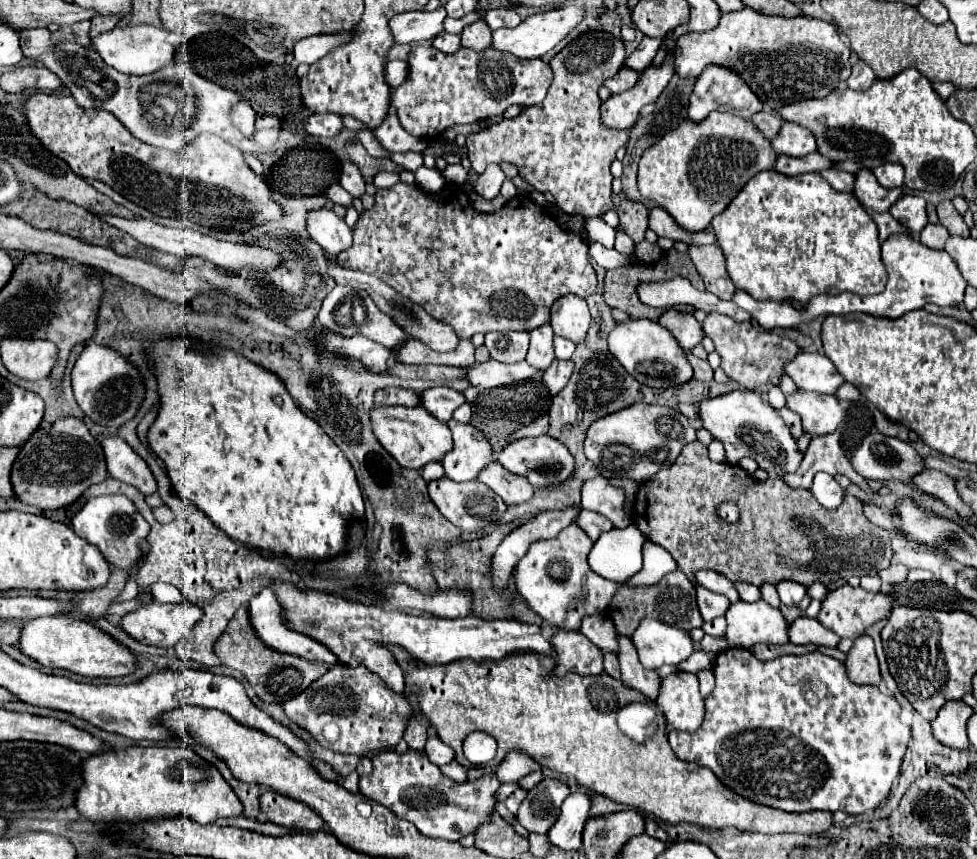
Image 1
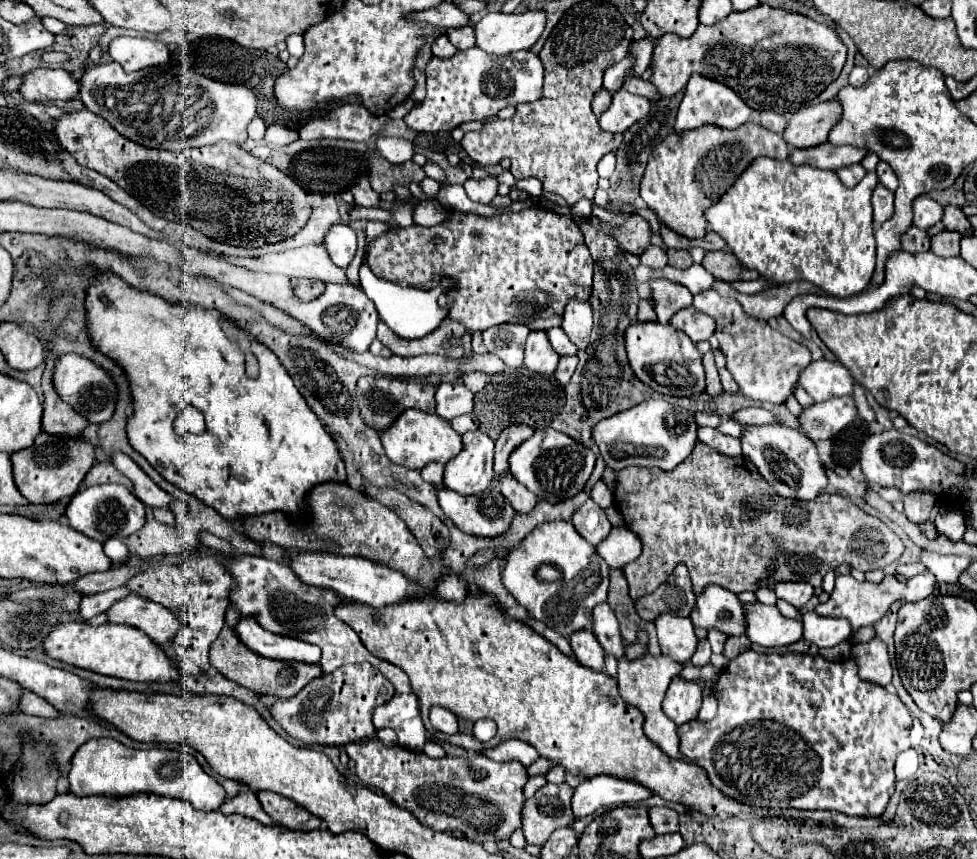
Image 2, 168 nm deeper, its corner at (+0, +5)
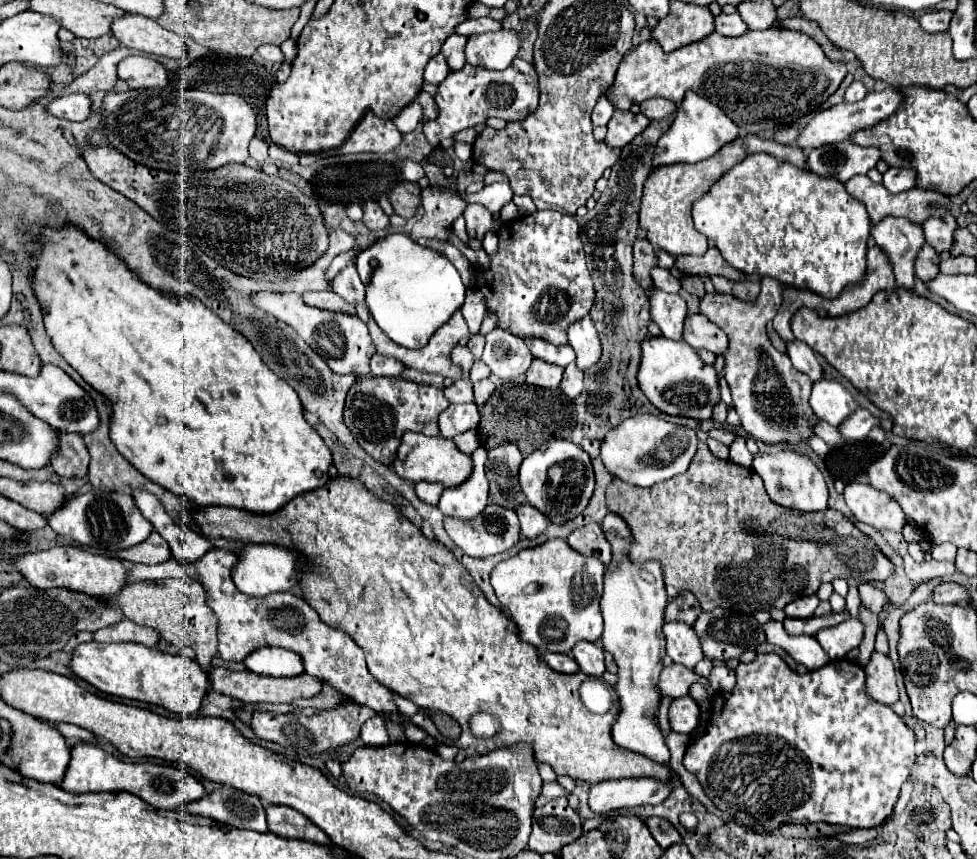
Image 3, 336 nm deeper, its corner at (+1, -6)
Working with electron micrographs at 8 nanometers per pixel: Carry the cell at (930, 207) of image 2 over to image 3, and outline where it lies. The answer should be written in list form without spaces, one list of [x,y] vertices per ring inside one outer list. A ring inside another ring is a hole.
[[[944,215],[938,219],[928,219],[928,223],[922,225],[926,241],[938,251],[950,251],[954,245],[954,231],[958,229],[958,223],[952,215]]]

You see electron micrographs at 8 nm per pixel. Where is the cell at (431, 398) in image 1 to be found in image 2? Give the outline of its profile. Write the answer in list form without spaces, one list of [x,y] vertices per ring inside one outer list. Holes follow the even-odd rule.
[[[461,382],[439,384],[435,402],[437,402],[437,414],[443,420],[451,420],[455,416],[473,410],[473,392],[467,390]]]

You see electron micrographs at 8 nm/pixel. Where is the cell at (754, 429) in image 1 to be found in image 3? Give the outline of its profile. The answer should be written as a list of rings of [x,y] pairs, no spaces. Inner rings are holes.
[[[778,451],[772,455],[756,455],[754,471],[762,477],[770,499],[782,507],[798,509],[798,511],[824,511],[828,501],[828,489],[818,467],[806,457],[794,451]]]

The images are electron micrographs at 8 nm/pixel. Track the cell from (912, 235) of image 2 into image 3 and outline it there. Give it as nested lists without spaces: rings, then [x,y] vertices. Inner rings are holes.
[[[924,243],[924,247],[920,249],[920,255],[916,257],[916,275],[918,275],[918,279],[932,281],[940,273],[938,265],[940,265],[938,253],[934,251],[932,245]]]

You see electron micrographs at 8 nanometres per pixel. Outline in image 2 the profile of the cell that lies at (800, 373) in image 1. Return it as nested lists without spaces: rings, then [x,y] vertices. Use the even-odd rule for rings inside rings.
[[[821,358],[813,360],[807,368],[801,370],[799,384],[815,402],[821,402],[829,396],[851,394],[855,380],[843,364]]]

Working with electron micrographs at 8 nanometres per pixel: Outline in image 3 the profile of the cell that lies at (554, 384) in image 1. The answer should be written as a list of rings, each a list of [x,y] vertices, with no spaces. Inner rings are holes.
[[[570,363],[564,371],[564,379],[560,383],[560,389],[570,397],[570,399],[576,399],[582,391],[584,391],[584,373],[574,365]]]

